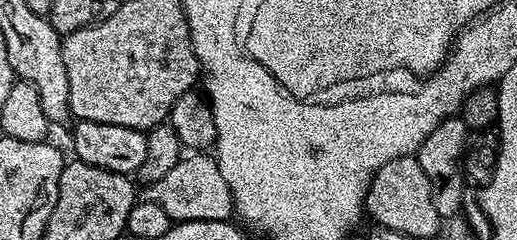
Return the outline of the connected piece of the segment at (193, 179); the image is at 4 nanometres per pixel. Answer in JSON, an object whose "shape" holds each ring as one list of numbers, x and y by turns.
{"shape":[[193,151,180,157,175,166,170,168,161,179,151,184,144,184,141,189,141,197,144,201,157,203,157,207,163,208,165,215,173,223,181,221,231,221,235,213,233,195,229,191,229,183,225,183,221,171,212,154,205,151]]}

